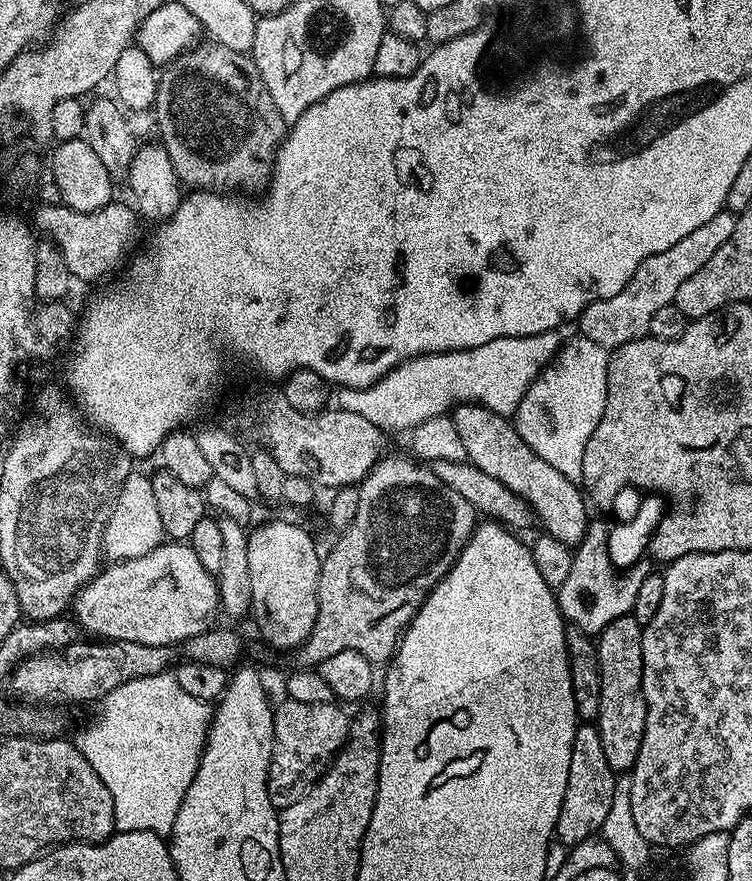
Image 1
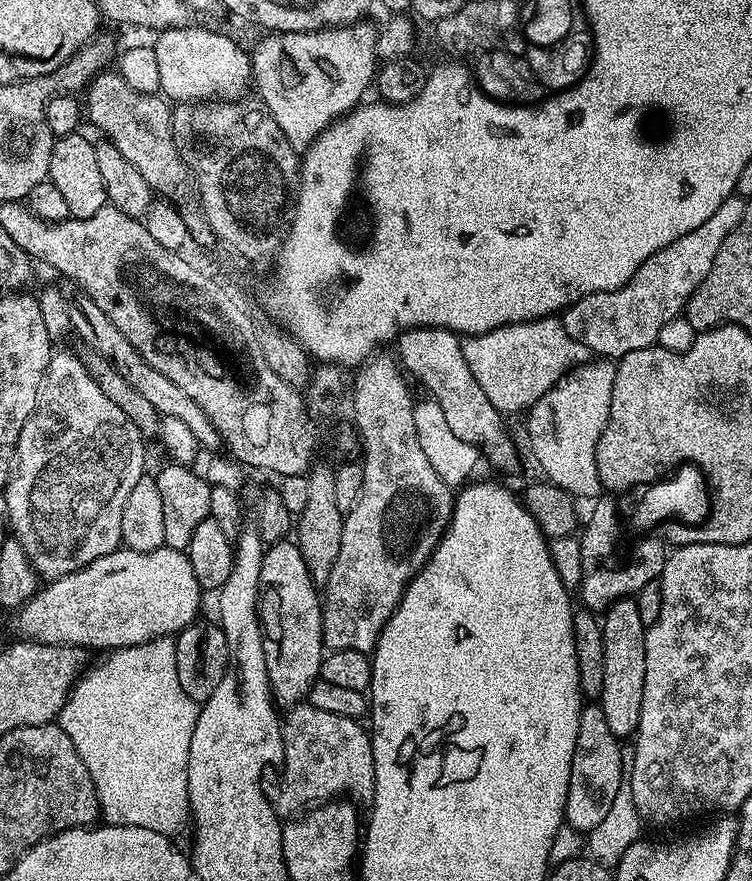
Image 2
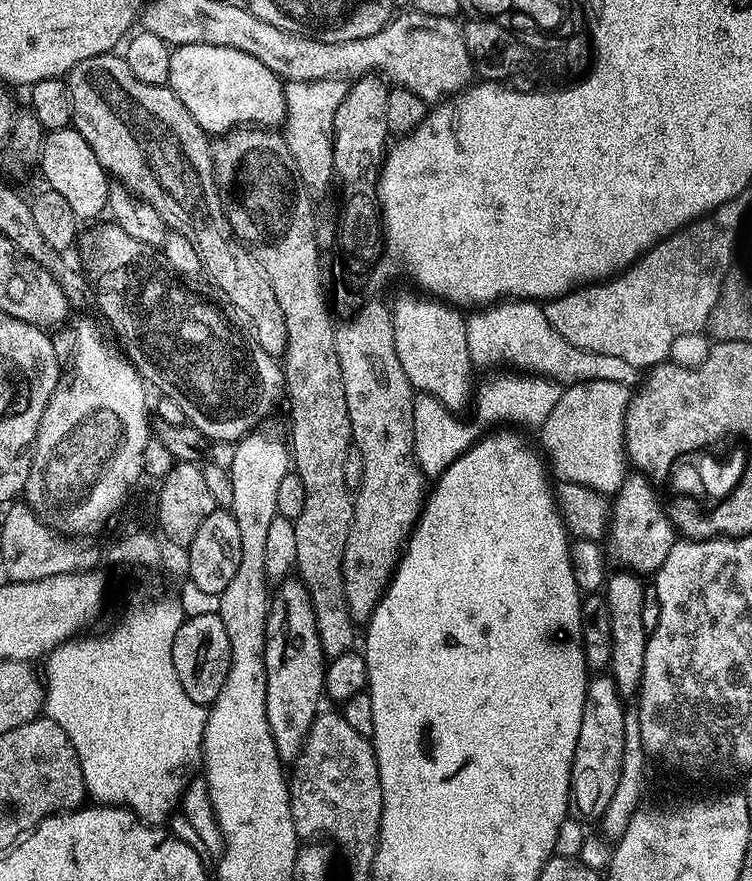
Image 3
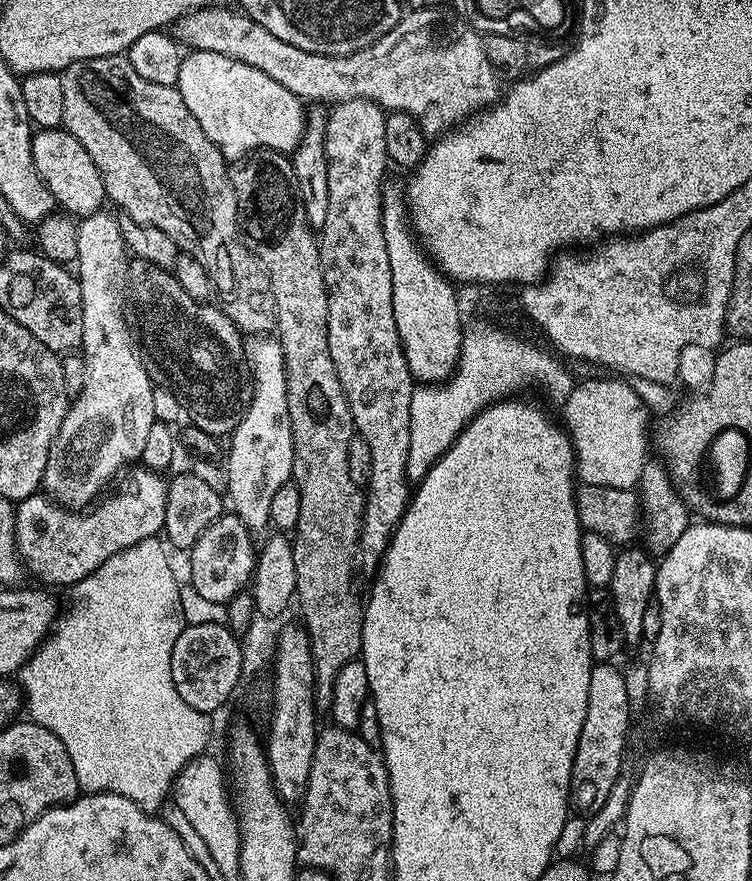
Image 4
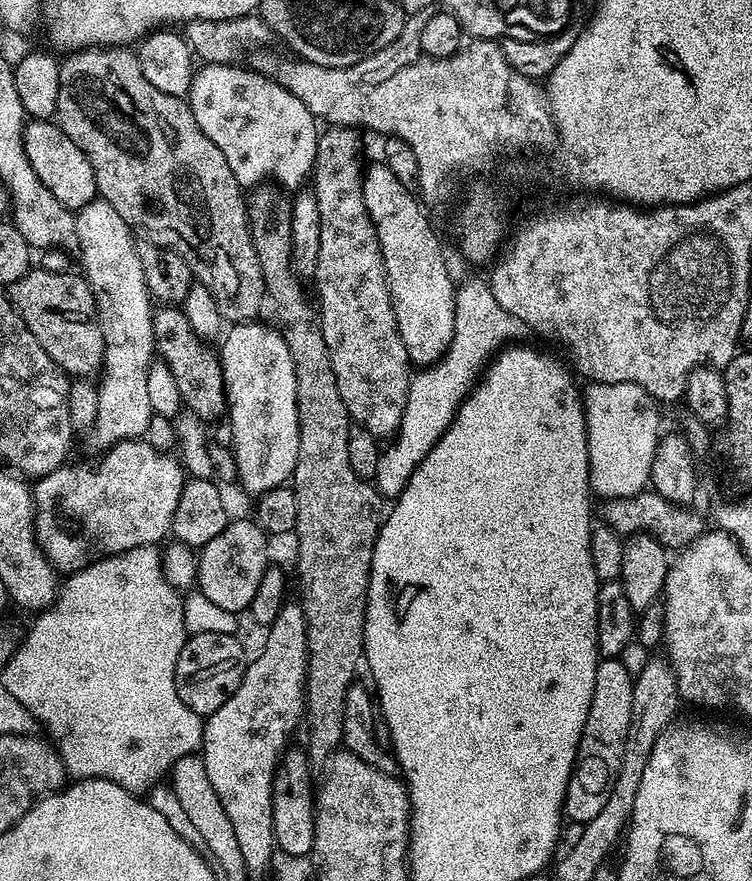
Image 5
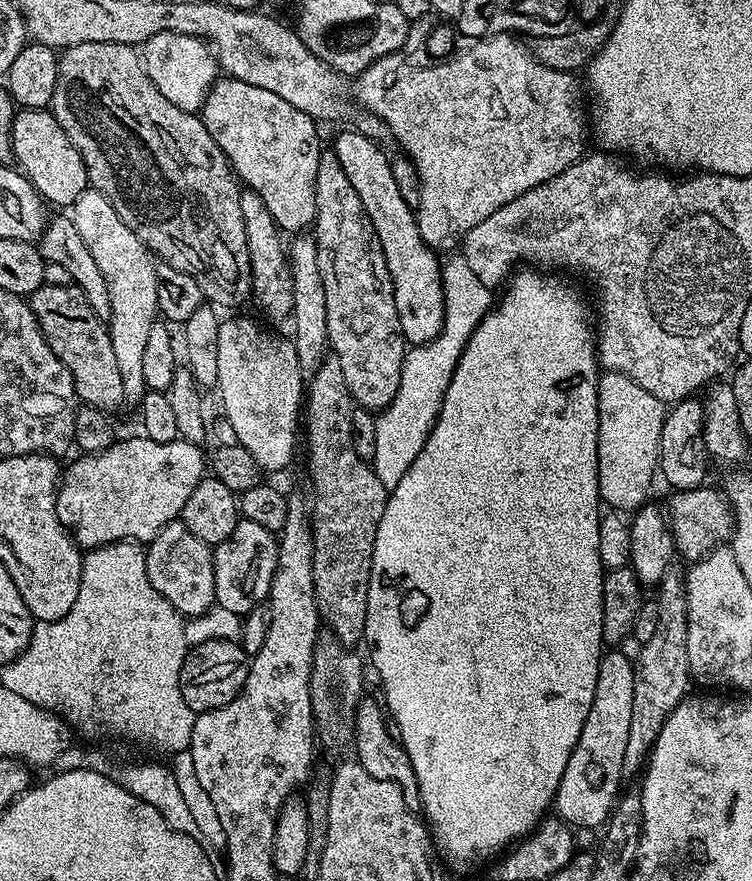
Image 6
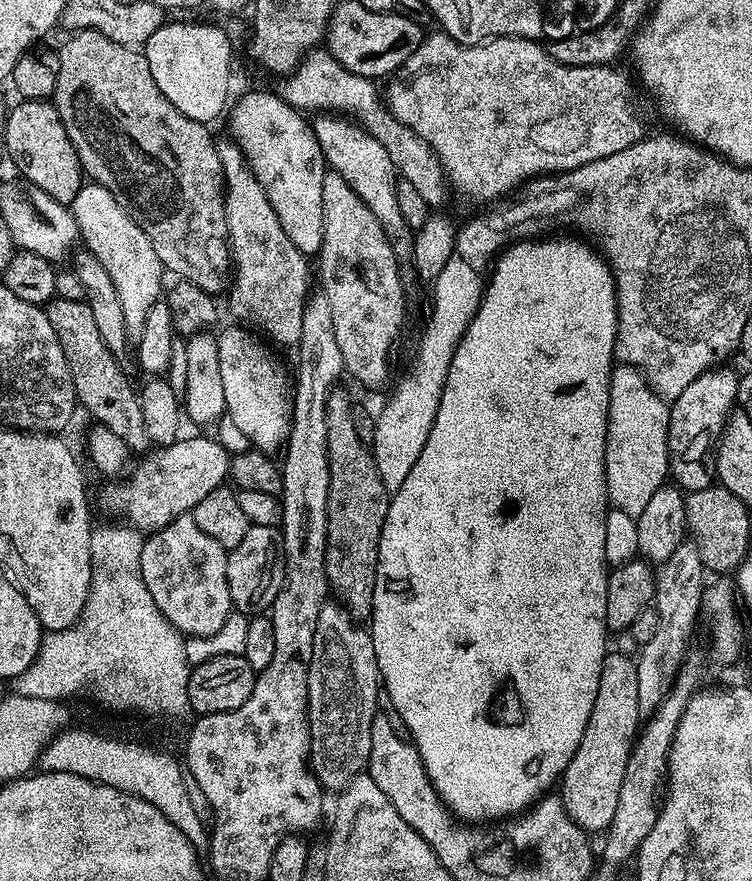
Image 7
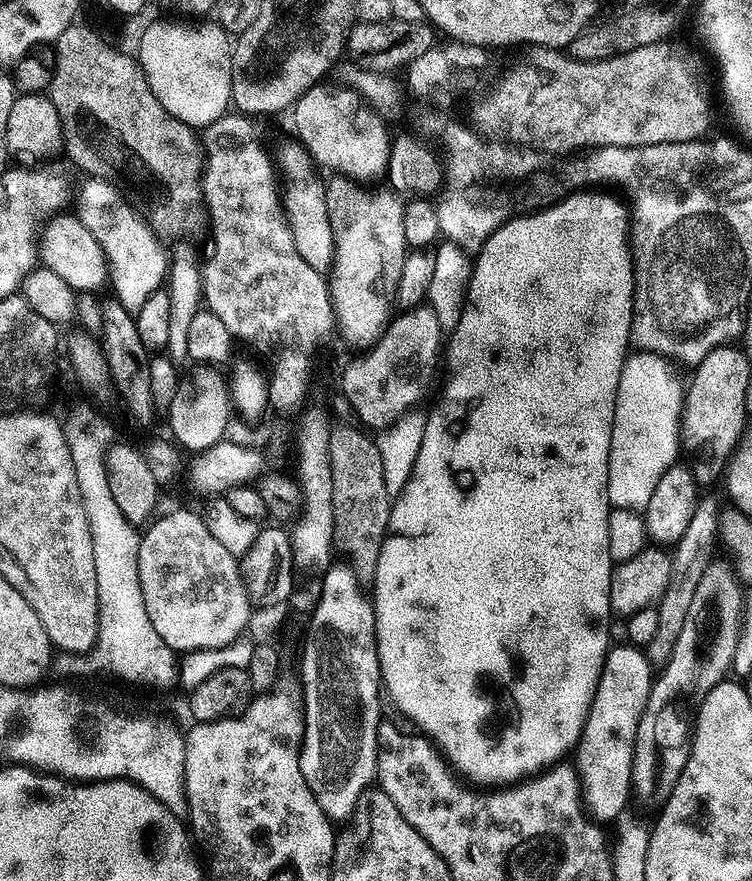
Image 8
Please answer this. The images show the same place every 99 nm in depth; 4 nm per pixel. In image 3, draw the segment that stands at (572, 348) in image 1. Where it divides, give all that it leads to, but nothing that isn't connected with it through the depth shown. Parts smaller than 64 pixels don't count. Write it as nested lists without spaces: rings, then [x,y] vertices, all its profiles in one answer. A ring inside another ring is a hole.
[[[618,382],[569,384],[561,391],[558,406],[538,429],[547,467],[557,481],[578,482],[609,498],[615,496],[626,475],[624,414],[629,399],[629,385]]]

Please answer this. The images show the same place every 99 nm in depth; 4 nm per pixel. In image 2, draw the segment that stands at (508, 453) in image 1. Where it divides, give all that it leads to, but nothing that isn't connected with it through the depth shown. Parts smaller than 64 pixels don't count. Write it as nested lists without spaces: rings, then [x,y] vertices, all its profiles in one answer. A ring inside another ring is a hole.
[[[412,328],[395,341],[394,348],[400,351],[399,363],[409,377],[417,376],[427,395],[440,407],[446,426],[462,442],[472,444],[493,464],[504,472],[512,472],[520,464],[516,444],[504,429],[502,414],[486,398],[486,391],[478,386],[464,357],[461,337],[445,328]]]

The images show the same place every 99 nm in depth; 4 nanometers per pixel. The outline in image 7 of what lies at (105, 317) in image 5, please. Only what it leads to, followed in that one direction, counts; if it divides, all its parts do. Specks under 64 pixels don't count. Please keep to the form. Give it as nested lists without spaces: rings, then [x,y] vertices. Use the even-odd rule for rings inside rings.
[[[88,182],[81,185],[70,211],[76,220],[81,241],[85,241],[88,246],[87,251],[98,258],[102,266],[106,266],[106,274],[110,274],[114,290],[118,290],[129,333],[140,333],[150,306],[154,306],[154,302],[161,299],[160,287],[164,284],[164,276],[166,277],[166,269],[155,253],[154,246],[145,232],[132,220],[132,216],[100,184]]]

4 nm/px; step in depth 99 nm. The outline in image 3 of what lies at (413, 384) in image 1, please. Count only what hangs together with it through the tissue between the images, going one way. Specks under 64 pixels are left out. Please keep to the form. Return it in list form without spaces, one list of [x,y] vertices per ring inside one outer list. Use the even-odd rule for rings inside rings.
[[[534,300],[497,302],[469,315],[466,346],[473,367],[478,370],[506,368],[502,370],[555,380],[561,386],[582,382],[618,382],[632,386],[638,380],[638,370],[630,366],[630,362],[611,354],[594,354],[594,350],[582,350],[582,346],[566,342],[566,338],[550,326],[550,318],[546,318],[543,307]]]

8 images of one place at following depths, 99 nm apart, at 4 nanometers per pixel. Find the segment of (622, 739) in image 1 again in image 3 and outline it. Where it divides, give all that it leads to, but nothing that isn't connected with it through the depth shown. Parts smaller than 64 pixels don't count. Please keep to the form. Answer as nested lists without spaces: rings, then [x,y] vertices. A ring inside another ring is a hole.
[[[616,570],[607,577],[602,589],[604,601],[610,610],[610,634],[612,635],[612,662],[610,675],[621,697],[635,697],[640,691],[642,666],[646,662],[646,642],[648,631],[642,626],[642,602],[644,601],[645,581],[627,571]]]

